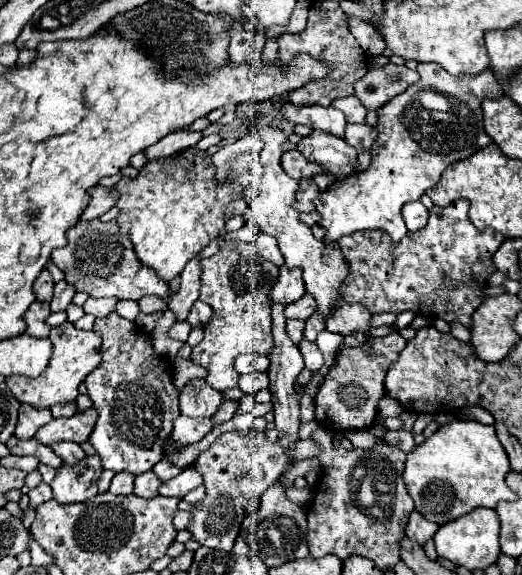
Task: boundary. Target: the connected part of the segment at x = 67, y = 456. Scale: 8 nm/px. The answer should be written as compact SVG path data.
M64 441L64 443L52 443L50 449L54 449L56 455L62 457L62 461L64 461L66 465L78 463L78 461L82 461L82 459L86 457L84 451L80 449L80 445L78 445L78 443L70 443L70 441Z

